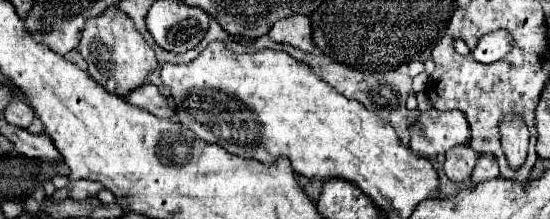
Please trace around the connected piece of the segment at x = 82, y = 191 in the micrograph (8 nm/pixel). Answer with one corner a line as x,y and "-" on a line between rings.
78,181
78,183
68,185
68,197
74,201
84,201
88,197
94,197
100,189
102,185
96,181

